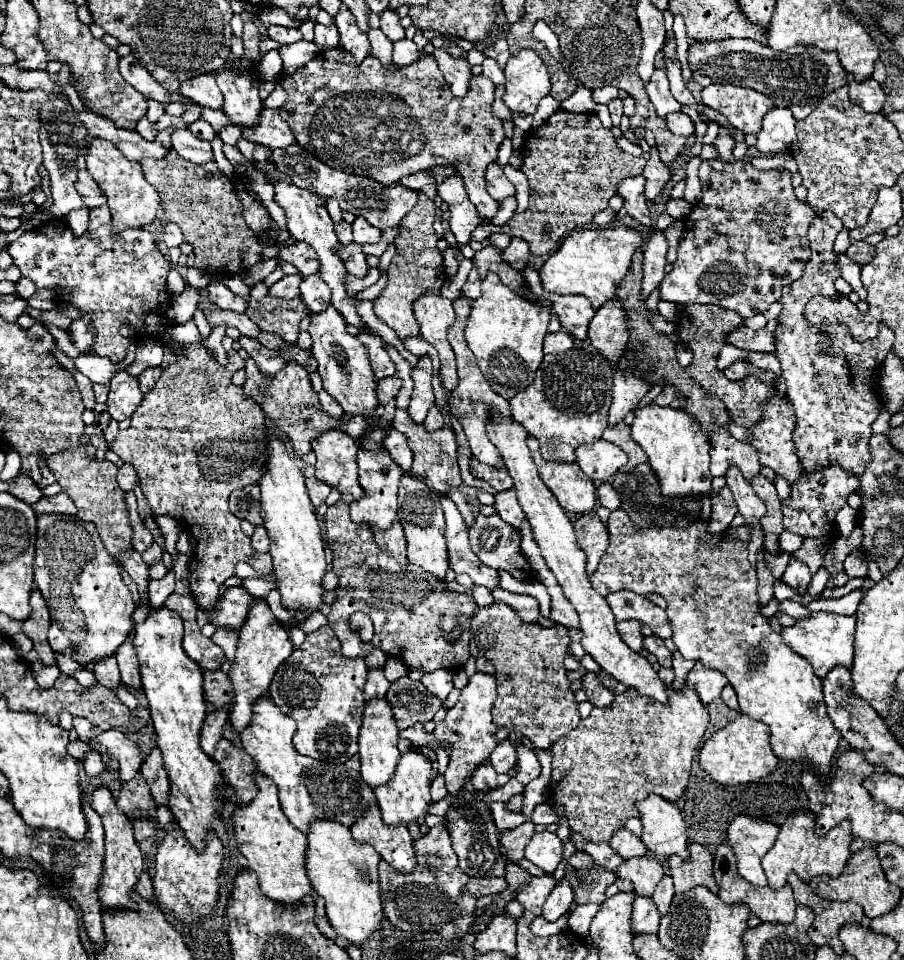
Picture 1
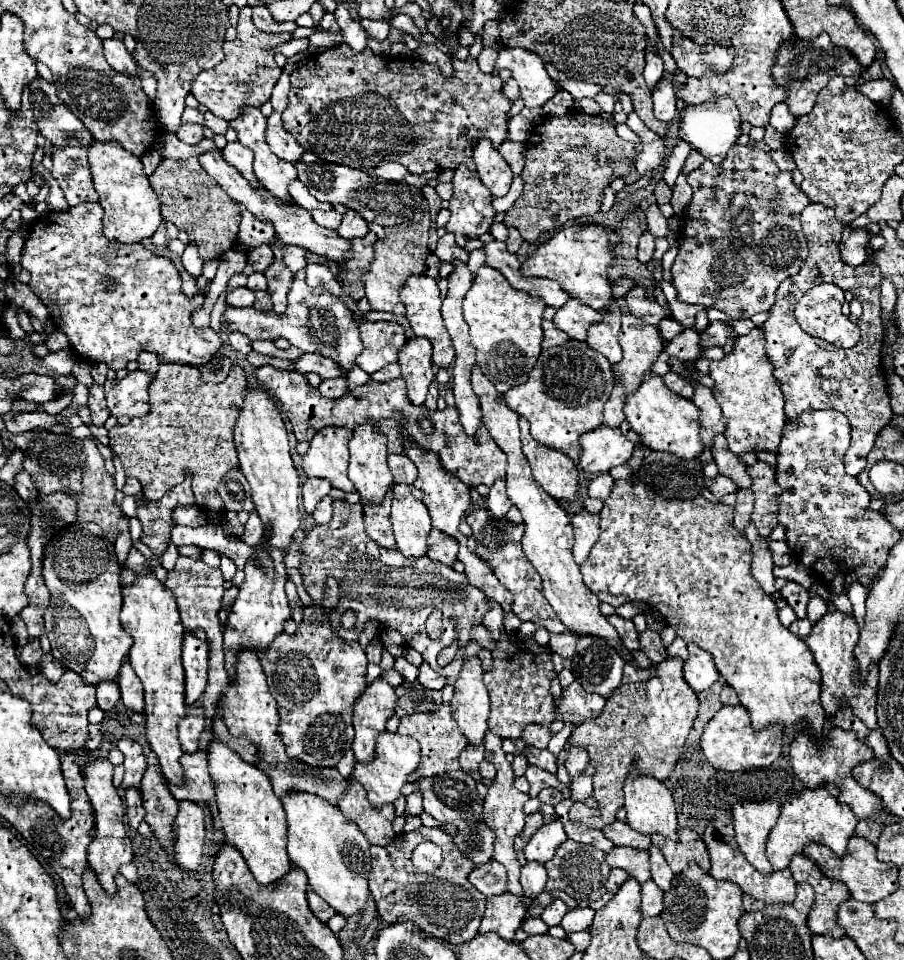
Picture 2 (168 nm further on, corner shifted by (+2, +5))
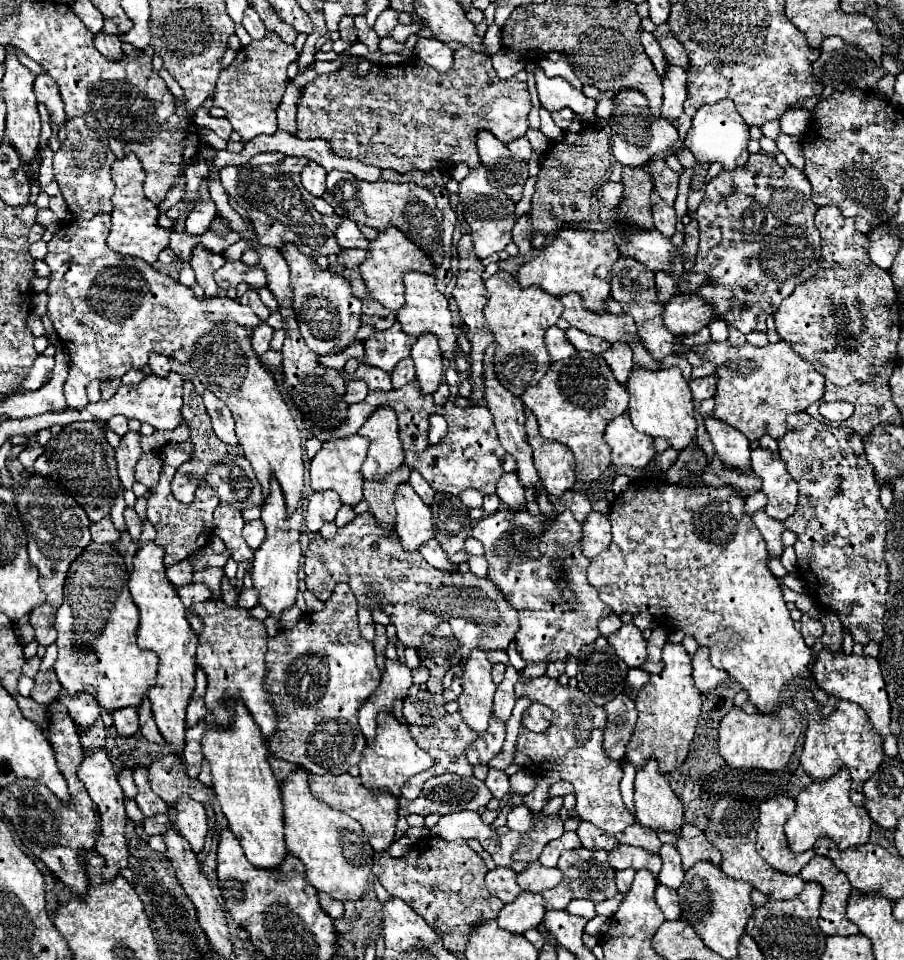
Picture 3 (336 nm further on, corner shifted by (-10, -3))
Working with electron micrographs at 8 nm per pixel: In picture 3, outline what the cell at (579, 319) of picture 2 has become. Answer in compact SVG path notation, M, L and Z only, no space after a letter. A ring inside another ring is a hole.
M570 326L570 328L566 330L566 338L574 344L576 350L590 350L590 352L596 352L596 354L602 354L606 348L612 346L612 344L604 342L602 338L596 338L596 336L584 334L582 330L576 330L574 326Z

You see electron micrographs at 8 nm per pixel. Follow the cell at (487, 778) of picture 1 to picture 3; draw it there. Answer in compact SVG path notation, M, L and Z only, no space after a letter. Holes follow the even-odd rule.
M492 716L486 734L478 736L478 740L466 748L468 762L472 766L488 766L488 762L502 750L504 736L506 736L506 728L500 726L500 722Z

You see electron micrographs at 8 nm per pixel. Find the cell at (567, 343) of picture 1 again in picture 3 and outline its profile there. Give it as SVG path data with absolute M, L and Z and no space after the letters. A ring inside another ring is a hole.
M552 326L546 330L546 348L552 360L564 360L568 356L574 356L578 350L566 340L564 330L560 330L558 326Z

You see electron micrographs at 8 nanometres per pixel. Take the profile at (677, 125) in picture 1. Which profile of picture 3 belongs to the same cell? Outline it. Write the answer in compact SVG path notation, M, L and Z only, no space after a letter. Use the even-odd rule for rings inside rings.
M668 66L666 74L662 76L664 84L664 104L662 104L662 116L668 118L668 122L676 122L682 114L682 106L686 100L686 70L680 66Z

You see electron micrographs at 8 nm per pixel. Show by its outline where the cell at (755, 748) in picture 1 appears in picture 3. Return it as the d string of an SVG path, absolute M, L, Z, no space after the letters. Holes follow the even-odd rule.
M784 704L782 712L764 716L764 714L746 714L740 708L732 708L720 722L718 728L718 752L730 768L738 770L782 770L790 762L798 736L802 732L802 716L794 706Z

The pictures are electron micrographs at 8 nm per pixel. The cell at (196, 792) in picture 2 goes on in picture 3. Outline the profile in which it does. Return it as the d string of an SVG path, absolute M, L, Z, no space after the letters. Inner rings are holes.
M172 754L156 760L148 772L154 792L168 804L174 804L180 796L190 796L202 804L214 800L212 786L202 784L198 778L188 778L184 764L180 764Z

